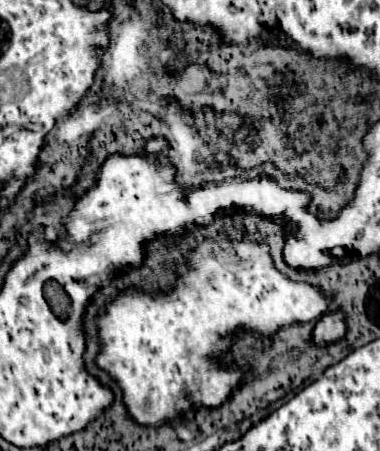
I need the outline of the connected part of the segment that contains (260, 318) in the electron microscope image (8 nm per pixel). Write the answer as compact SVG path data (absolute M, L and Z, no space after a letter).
M243 236L241 242L227 242L223 238L205 240L193 252L191 270L179 278L173 292L151 298L135 290L127 290L109 306L109 310L99 318L103 352L97 364L107 370L121 386L125 404L129 406L129 416L137 424L159 426L161 422L175 418L179 412L189 410L193 404L219 406L225 400L225 394L229 394L233 386L239 386L239 370L217 366L209 358L213 354L225 352L231 346L229 334L233 328L249 326L269 336L293 322L311 322L325 310L327 300L323 294L319 294L309 284L287 280L279 270L273 268L267 246L259 246L249 236Z

